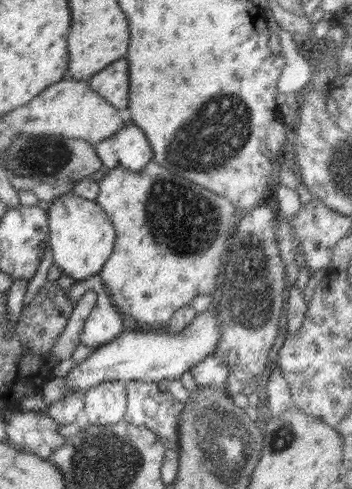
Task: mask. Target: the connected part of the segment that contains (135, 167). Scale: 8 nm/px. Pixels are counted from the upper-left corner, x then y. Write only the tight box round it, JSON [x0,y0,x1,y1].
[94,119,153,172]

